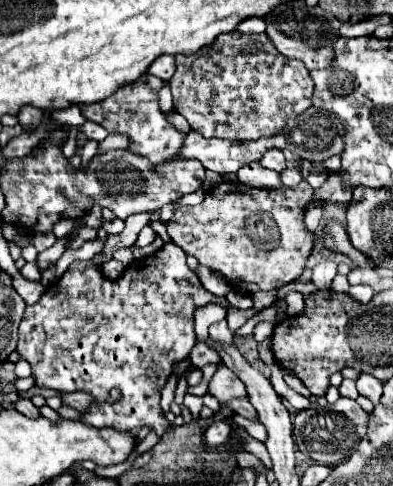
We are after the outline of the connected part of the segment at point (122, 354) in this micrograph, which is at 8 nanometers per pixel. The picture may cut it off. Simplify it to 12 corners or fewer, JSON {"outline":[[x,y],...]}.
{"outline":[[173,242],[117,280],[77,260],[27,306],[35,386],[83,422],[169,428],[159,406],[209,302]]}

